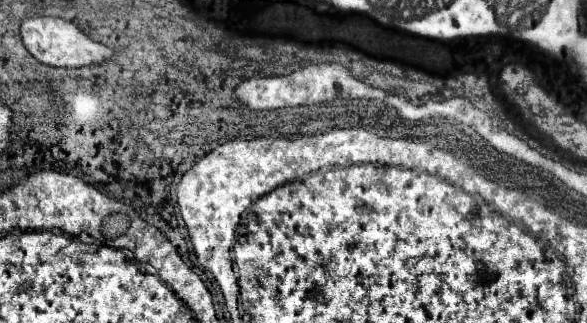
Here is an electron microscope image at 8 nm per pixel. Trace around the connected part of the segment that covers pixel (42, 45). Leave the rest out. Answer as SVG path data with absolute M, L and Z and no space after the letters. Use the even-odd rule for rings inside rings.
M27 18L21 24L21 36L25 48L47 66L63 66L63 68L81 68L97 62L113 60L115 52L99 42L89 40L73 22L63 18Z

